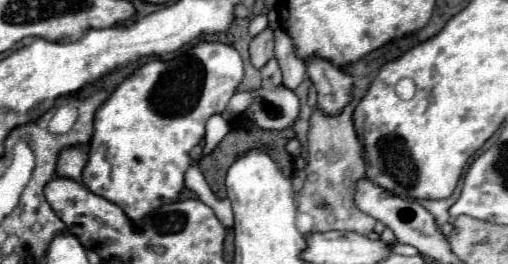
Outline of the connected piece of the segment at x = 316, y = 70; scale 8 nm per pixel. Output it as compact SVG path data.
M313 55L305 59L307 75L313 81L319 95L319 109L323 113L339 113L347 99L351 99L349 91L353 85L353 77L339 71L331 61Z

